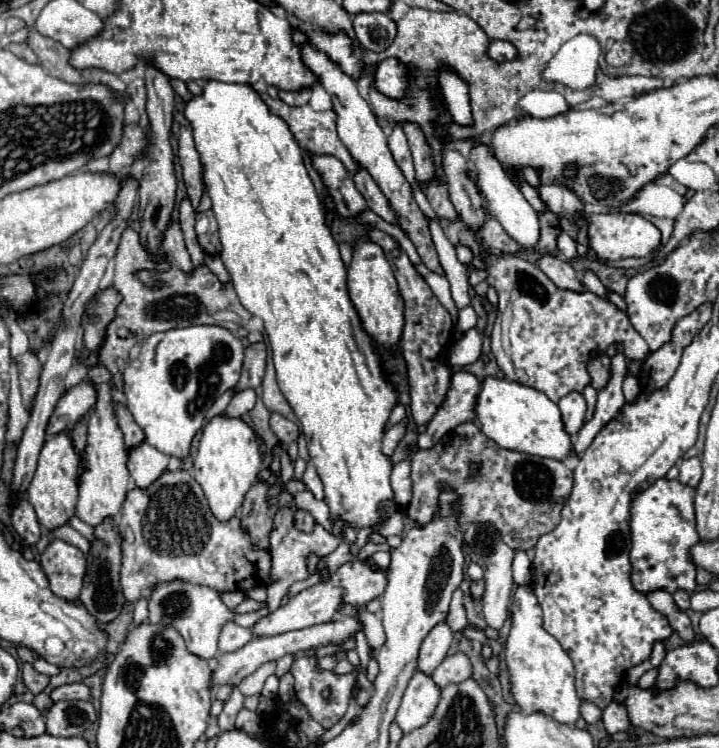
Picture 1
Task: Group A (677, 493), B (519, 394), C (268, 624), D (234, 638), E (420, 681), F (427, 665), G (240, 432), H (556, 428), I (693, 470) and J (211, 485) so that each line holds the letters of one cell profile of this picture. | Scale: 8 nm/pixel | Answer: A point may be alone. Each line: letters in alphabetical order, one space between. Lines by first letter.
A
B H
C
D
E
F
G J
I

